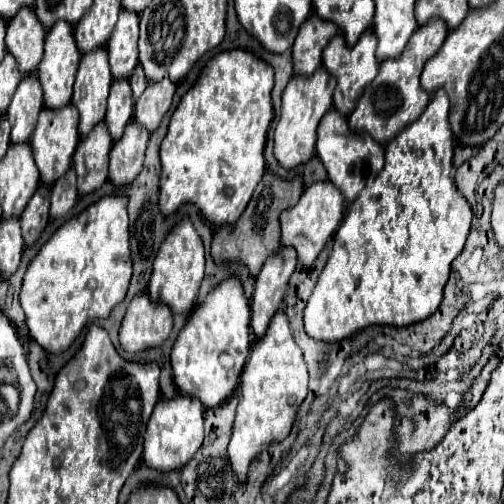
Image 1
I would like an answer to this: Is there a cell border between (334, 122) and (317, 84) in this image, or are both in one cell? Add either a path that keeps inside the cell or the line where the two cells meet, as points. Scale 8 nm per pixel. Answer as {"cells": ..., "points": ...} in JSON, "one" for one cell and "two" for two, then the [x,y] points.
{"cells":"two","points":[[315,154],[317,128],[320,119],[322,119],[322,117],[328,111],[330,111],[330,109],[333,108]]}

